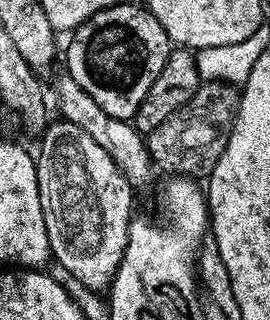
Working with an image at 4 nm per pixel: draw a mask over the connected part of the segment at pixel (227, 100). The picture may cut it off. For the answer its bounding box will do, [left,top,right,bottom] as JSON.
[145,82,240,181]

